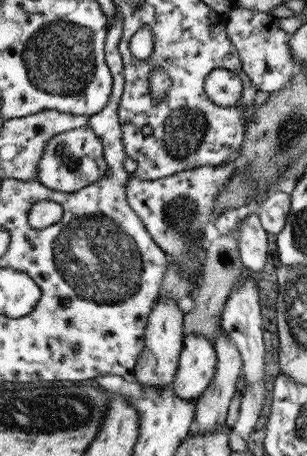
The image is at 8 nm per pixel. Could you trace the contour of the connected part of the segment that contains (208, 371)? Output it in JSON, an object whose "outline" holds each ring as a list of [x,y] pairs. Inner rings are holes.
{"outline":[[[185,334],[178,368],[171,382],[174,394],[184,402],[196,402],[215,378],[218,352],[202,335]]]}

